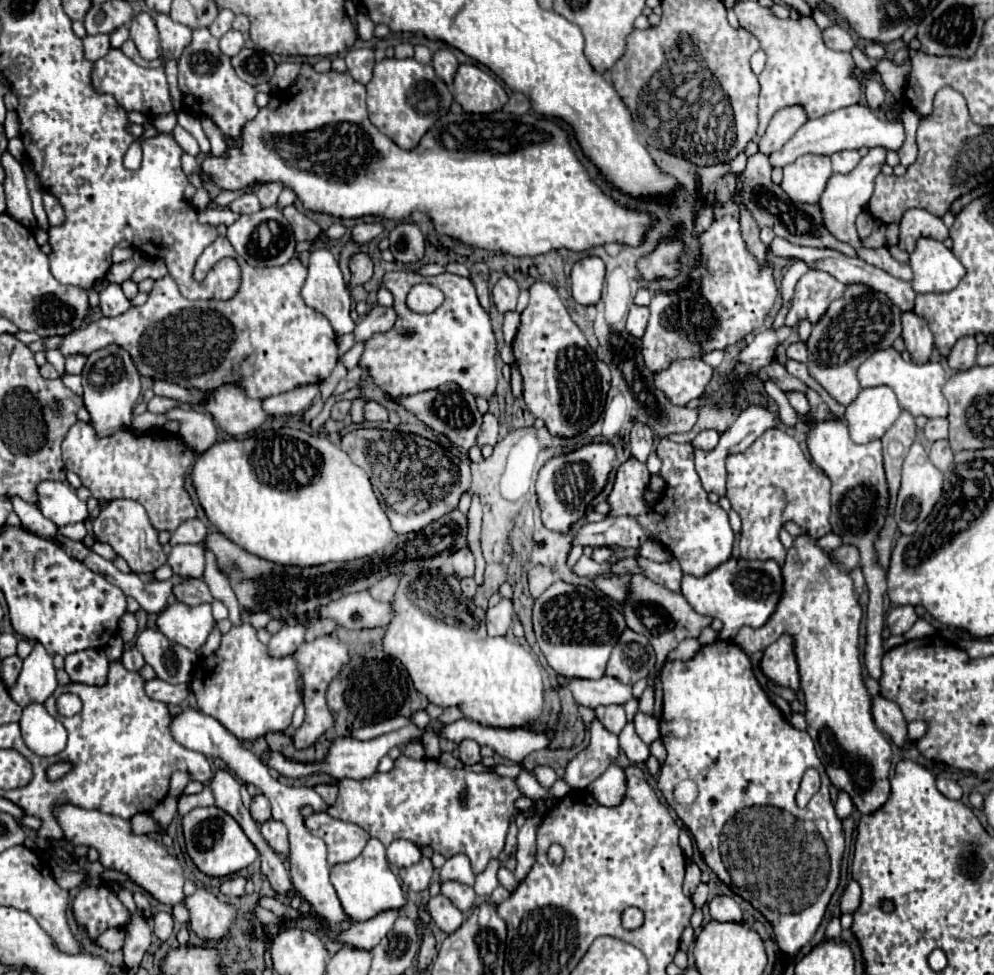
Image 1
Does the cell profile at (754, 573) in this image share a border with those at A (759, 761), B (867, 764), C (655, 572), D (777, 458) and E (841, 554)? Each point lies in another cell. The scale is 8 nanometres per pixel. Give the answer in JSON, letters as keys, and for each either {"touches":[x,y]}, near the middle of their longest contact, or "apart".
{"A":{"touches":[725,640]},"B":{"touches":[773,610]},"C":{"touches":[679,583]},"D":{"touches":[759,559]},"E":"apart"}

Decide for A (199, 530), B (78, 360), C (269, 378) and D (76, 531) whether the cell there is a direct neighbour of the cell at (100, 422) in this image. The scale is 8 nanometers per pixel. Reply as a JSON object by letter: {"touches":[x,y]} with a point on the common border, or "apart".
{"A":"apart","B":{"touches":[84,365]},"C":{"touches":[125,351]},"D":"apart"}

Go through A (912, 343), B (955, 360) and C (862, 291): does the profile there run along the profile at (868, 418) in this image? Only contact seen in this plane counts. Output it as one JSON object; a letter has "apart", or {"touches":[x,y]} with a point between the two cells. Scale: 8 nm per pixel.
{"A":"apart","B":"apart","C":{"touches":[855,398]}}

